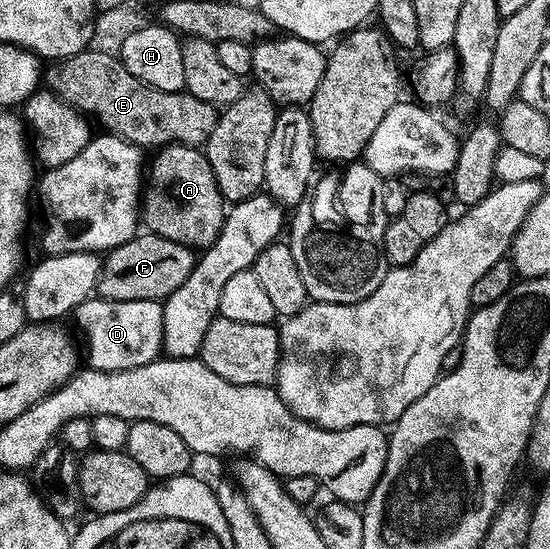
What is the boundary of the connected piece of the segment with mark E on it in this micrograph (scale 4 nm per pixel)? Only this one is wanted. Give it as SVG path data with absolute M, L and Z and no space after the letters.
M87 47L62 62L53 63L56 64L50 68L47 66L44 71L44 83L49 90L93 120L98 119L107 132L139 147L161 147L170 143L204 145L216 124L218 111L211 103L200 101L185 90L154 89L134 77L117 54Z

